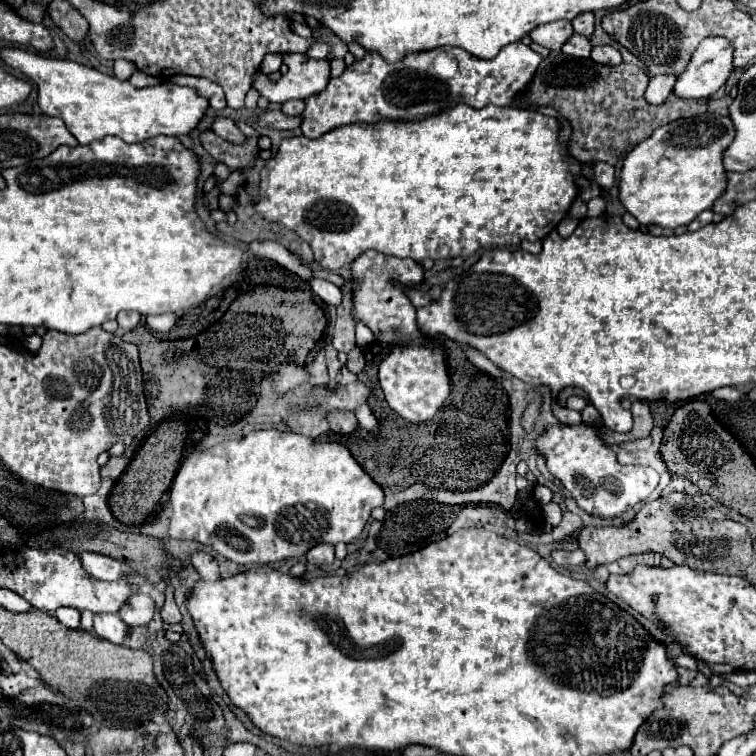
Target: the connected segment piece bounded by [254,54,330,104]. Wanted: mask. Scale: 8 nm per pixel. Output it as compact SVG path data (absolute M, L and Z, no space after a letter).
M288 54L288 74L278 82L270 82L266 74L254 76L254 88L268 98L270 102L284 104L292 98L308 98L310 94L318 94L318 90L326 88L330 82L330 64L328 60L314 60L302 54Z

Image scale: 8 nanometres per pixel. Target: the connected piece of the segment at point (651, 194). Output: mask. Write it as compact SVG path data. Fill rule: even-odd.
M712 112L660 126L624 158L618 186L620 202L644 226L688 226L700 212L710 210L718 194L726 190L722 154L730 142L734 142L734 124L728 116Z

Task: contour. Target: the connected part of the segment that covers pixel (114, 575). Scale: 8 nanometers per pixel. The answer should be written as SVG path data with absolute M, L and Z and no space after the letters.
M82 552L80 560L82 566L88 570L88 574L98 580L118 580L122 576L122 562L110 556L102 556L96 552Z

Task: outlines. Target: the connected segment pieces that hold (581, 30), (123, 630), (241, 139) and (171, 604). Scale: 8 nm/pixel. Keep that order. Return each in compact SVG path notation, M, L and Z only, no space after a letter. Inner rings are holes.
M584 12L584 14L576 16L572 20L572 26L574 26L574 32L590 38L592 32L594 32L594 14L592 12Z
M94 614L94 632L112 644L124 644L128 636L128 626L118 618L118 614Z
M218 118L218 120L214 122L212 130L214 130L214 134L218 134L220 138L224 138L224 140L228 140L228 142L232 142L232 144L244 144L244 142L246 142L246 136L244 136L244 134L240 132L240 128L238 128L232 120L228 120L228 118Z
M172 596L166 598L160 614L162 614L162 620L166 624L182 624L182 614L180 614L180 610L178 610L178 606L176 606L176 602L174 602Z

